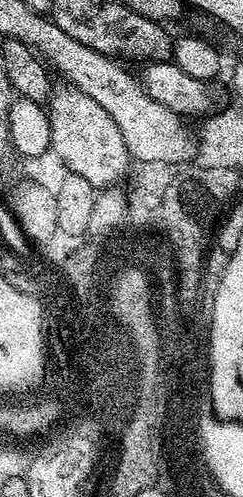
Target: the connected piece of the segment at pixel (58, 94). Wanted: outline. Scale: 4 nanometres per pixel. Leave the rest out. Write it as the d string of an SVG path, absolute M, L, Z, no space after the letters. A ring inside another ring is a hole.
M60 82L60 85L57 83L51 89L46 107L50 118L51 155L53 157L56 155L58 159L64 160L65 166L68 167L67 171L71 175L86 178L86 182L90 182L97 190L119 185L121 183L119 180L122 178L124 180L128 176L130 157L126 150L126 142L122 142L122 134L118 131L114 118L110 118L110 114L106 114L106 110L102 110L102 106L98 106L98 102L94 102L94 98L82 94L82 90L78 90L70 83Z

